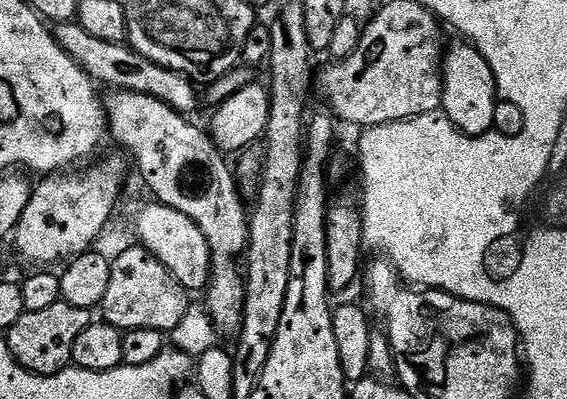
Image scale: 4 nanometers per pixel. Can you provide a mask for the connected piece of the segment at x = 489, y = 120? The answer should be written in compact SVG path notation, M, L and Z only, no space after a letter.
M471 43L463 44L454 46L449 53L447 50L442 57L442 80L444 82L442 113L443 116L450 119L450 123L454 123L456 129L460 130L461 133L465 133L467 137L482 137L493 132L494 107L498 100L496 80L494 79L491 61L487 61L477 51L475 45Z

